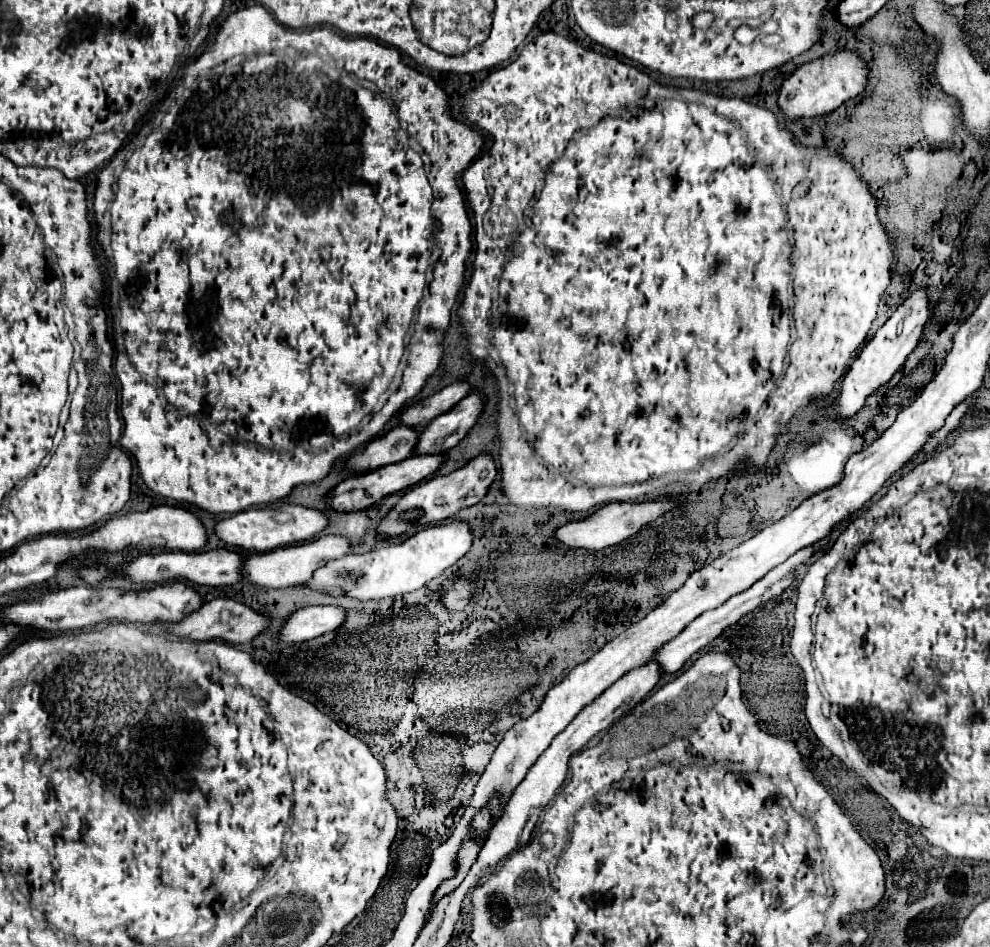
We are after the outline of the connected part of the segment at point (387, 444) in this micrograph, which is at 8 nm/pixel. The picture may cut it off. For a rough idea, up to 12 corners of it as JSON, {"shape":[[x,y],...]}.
{"shape":[[398,425],[348,461],[374,471],[412,455],[418,427]]}

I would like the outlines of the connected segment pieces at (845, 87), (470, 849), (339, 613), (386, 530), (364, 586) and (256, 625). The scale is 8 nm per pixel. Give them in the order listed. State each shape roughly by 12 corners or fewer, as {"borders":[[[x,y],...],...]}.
{"borders":[[[850,51],[798,67],[782,85],[786,121],[828,115],[866,85]],[[472,839],[458,853],[458,875],[438,889],[436,901],[462,883],[480,845]],[[304,607],[288,619],[280,639],[302,643],[340,629],[346,611]],[[480,453],[414,485],[382,519],[390,539],[478,503],[496,477]],[[452,519],[346,555],[304,585],[360,601],[406,595],[470,551]],[[214,599],[170,633],[194,641],[250,643],[270,617],[232,599]]]}

